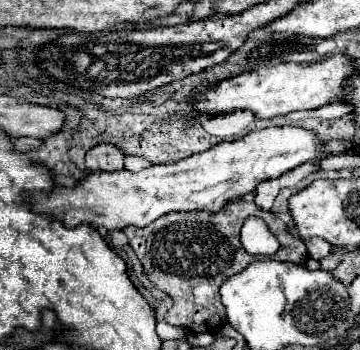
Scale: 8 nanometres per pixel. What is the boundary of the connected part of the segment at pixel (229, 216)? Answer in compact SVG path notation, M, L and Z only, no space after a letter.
M246 199L228 203L220 213L170 213L150 223L150 227L124 229L130 247L142 263L146 277L154 283L156 289L164 291L174 301L164 321L168 321L170 325L184 327L190 333L216 333L226 323L226 311L220 301L218 289L224 279L240 273L246 265L252 263L252 255L248 255L240 245L240 229L244 219L250 215L262 217L268 229L280 241L280 249L272 255L272 259L292 261L296 265L306 263L308 253L304 243L286 231L284 221L278 219L274 213L258 209L252 201Z

